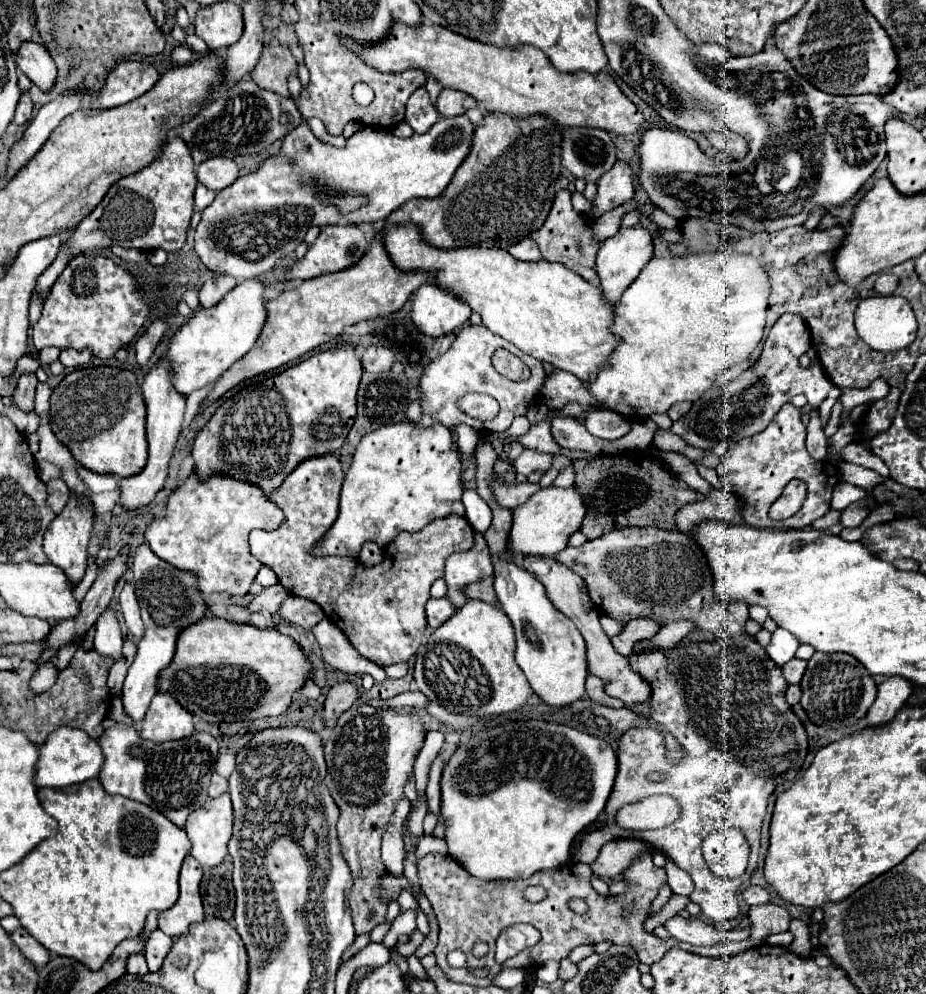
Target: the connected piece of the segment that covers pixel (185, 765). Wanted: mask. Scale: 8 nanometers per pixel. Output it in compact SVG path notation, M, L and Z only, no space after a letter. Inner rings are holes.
M118 722L102 732L98 744L104 754L98 780L108 794L120 794L144 802L162 812L176 826L184 826L188 814L208 800L208 776L212 776L212 766L218 756L218 740L214 736L196 732L184 740L152 744L140 740L134 726Z

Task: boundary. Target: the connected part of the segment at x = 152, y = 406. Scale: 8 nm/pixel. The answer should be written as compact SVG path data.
M160 360L156 364L156 368L152 368L142 384L142 396L146 402L146 440L148 440L148 462L144 466L144 470L136 476L124 478L118 484L120 490L120 506L124 510L138 510L148 506L156 494L164 488L164 480L168 474L168 462L172 458L176 440L182 432L182 422L184 422L184 396L178 396L176 390L172 390L170 384L170 372L168 372L168 364L164 364L164 360Z

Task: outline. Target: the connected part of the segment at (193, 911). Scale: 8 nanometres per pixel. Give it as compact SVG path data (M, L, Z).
M188 856L180 870L180 898L178 902L158 914L158 928L176 938L188 934L188 926L204 920L204 908L200 898L200 880L202 868L200 864Z

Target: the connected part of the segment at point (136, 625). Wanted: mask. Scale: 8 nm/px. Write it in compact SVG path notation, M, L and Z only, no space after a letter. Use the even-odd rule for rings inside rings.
M126 584L122 588L122 592L120 592L120 608L122 608L126 626L130 628L132 636L136 640L140 640L144 636L144 624L142 624L142 618L140 618L140 608L138 608L138 600L136 600L132 584Z

